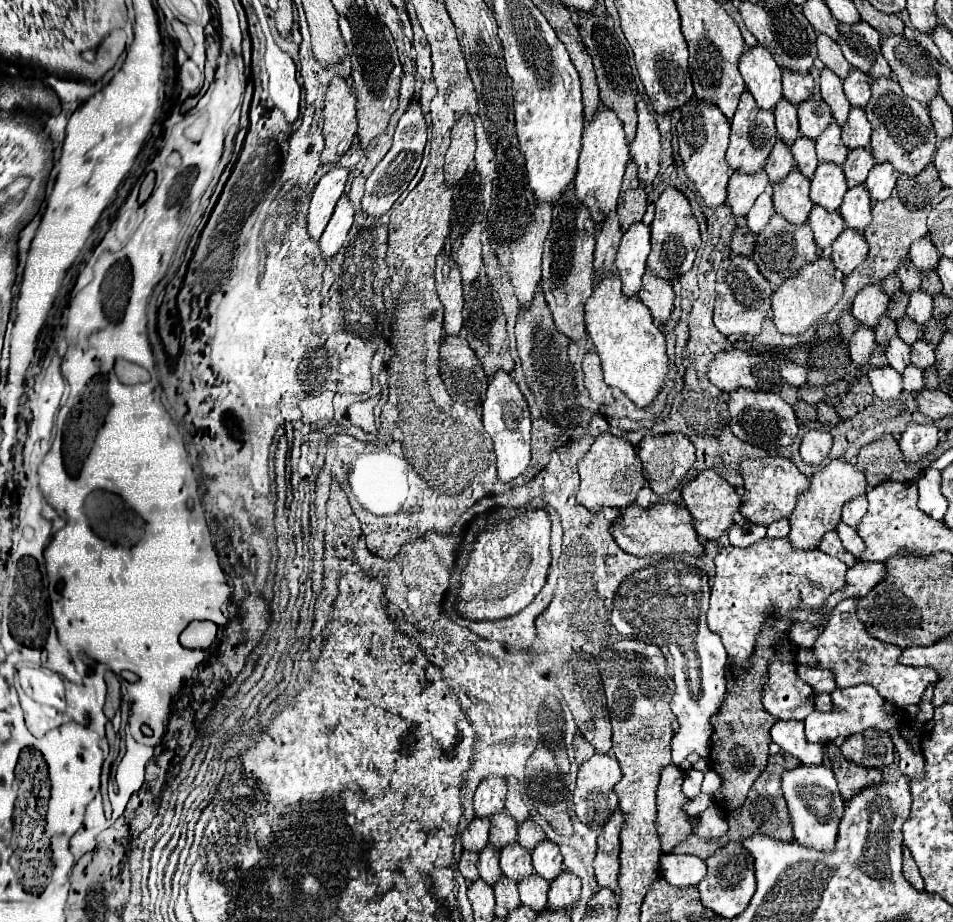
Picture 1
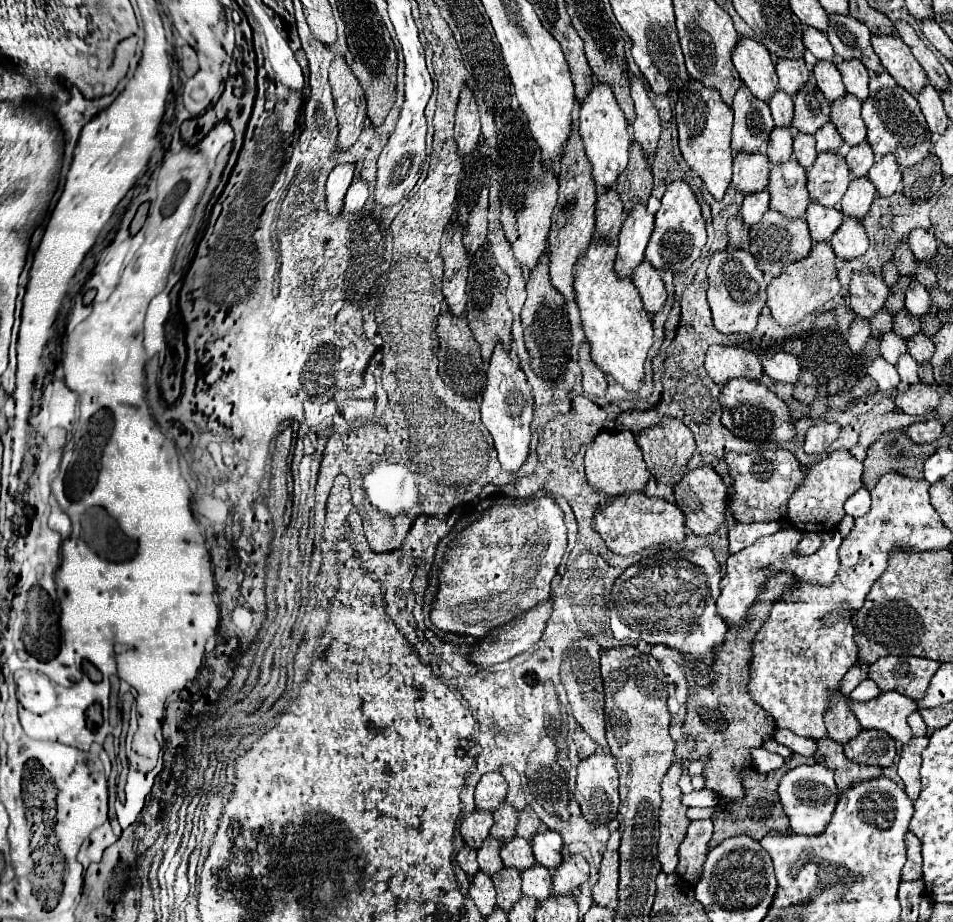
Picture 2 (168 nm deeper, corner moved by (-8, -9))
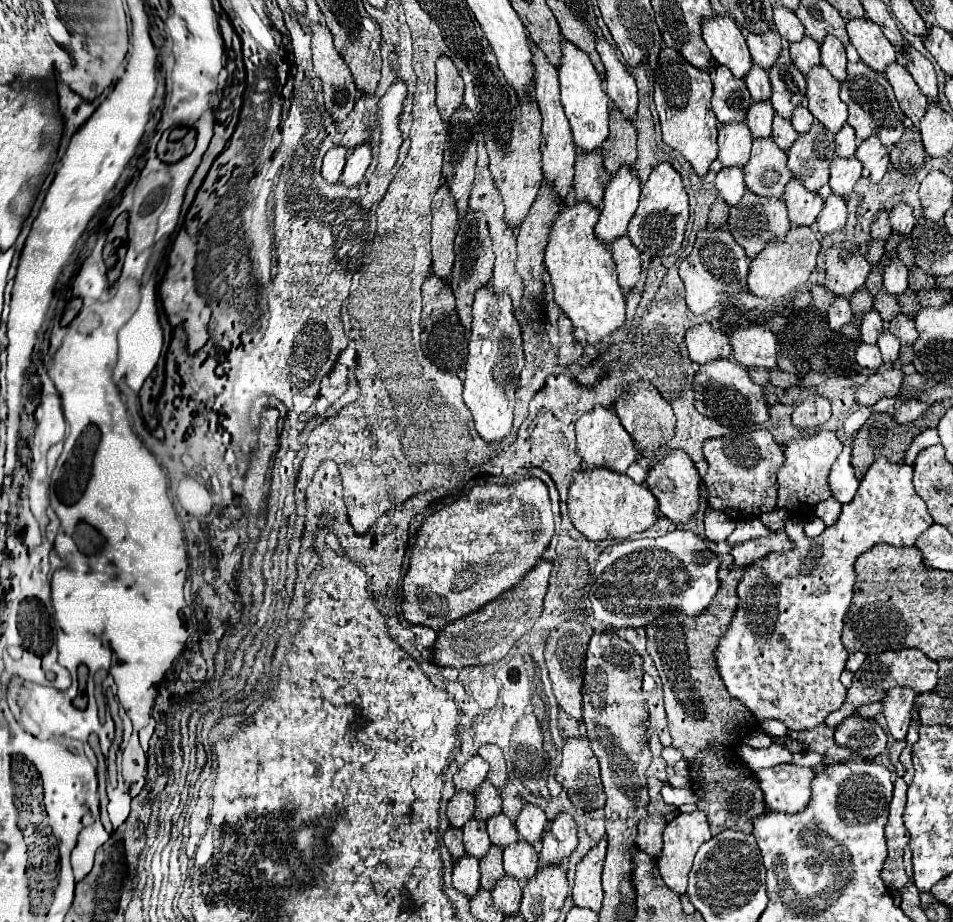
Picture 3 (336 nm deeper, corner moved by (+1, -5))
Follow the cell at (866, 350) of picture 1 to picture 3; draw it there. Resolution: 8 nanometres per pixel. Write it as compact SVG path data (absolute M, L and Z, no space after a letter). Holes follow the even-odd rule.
M836 297L828 309L828 325L832 331L840 331L844 325L852 321L852 307L844 297Z

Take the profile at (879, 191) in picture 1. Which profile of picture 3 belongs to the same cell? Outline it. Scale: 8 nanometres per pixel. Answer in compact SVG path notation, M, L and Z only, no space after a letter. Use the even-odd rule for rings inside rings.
M868 137L868 141L860 143L856 149L856 159L870 173L872 183L878 183L886 175L890 165L888 149L878 141L878 137Z

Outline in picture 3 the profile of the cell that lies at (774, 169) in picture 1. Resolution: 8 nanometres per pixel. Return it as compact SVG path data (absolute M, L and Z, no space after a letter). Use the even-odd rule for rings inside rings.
M770 101L762 103L752 103L750 113L748 113L748 129L752 131L752 137L762 139L762 137L772 137L772 121L774 121L774 109Z

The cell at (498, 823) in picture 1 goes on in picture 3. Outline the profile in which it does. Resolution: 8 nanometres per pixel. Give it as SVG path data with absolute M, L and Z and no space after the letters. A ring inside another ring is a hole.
M488 781L482 783L482 789L478 789L478 793L474 797L476 797L476 815L474 815L476 819L488 821L490 817L502 813L500 791L494 789Z

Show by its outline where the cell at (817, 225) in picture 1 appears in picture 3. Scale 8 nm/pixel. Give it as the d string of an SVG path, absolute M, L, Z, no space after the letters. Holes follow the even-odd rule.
M792 179L786 185L782 199L786 201L790 223L794 227L810 227L816 221L818 213L824 209L824 199L818 193L810 193L798 179Z

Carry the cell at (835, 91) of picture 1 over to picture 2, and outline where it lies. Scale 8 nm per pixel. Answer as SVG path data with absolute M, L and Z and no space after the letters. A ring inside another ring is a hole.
M817 61L817 65L813 67L813 77L821 93L827 97L827 101L835 101L845 95L841 73L831 61Z

